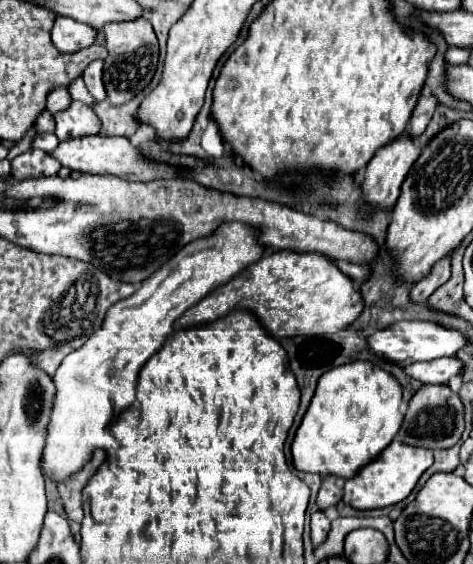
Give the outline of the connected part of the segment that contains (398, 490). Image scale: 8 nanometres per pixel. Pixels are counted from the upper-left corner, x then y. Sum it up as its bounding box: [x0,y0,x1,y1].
[343,439,433,509]

